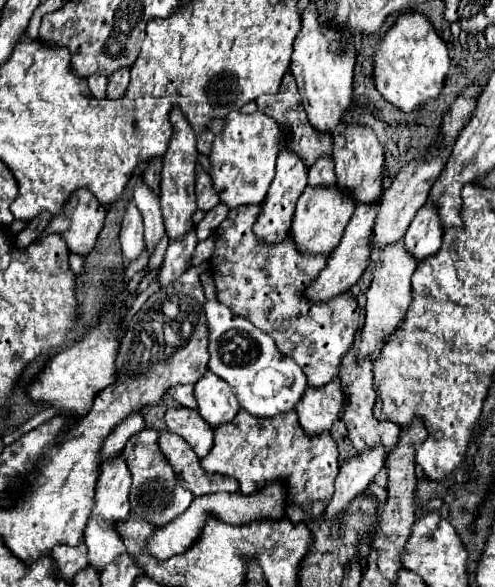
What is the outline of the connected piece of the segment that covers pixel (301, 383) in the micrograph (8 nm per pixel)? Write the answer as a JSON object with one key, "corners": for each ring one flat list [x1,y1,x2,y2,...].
{"corners":[[216,299,206,301,206,323,208,323,208,369,224,379,242,409,254,417,274,417,286,411,292,411,308,389,308,379,300,365,282,355,274,339,256,329,250,321,236,317,226,305]]}

